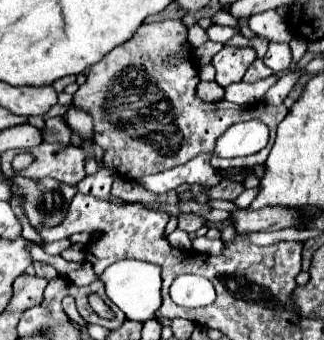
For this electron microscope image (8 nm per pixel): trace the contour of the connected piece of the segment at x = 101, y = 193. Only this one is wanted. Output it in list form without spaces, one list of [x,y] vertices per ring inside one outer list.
[[[100,167],[94,175],[86,175],[80,183],[76,183],[76,191],[78,193],[90,193],[98,199],[104,199],[104,201],[110,201],[110,187],[112,187],[112,181],[114,181],[114,171],[112,169],[106,169],[106,167]]]

